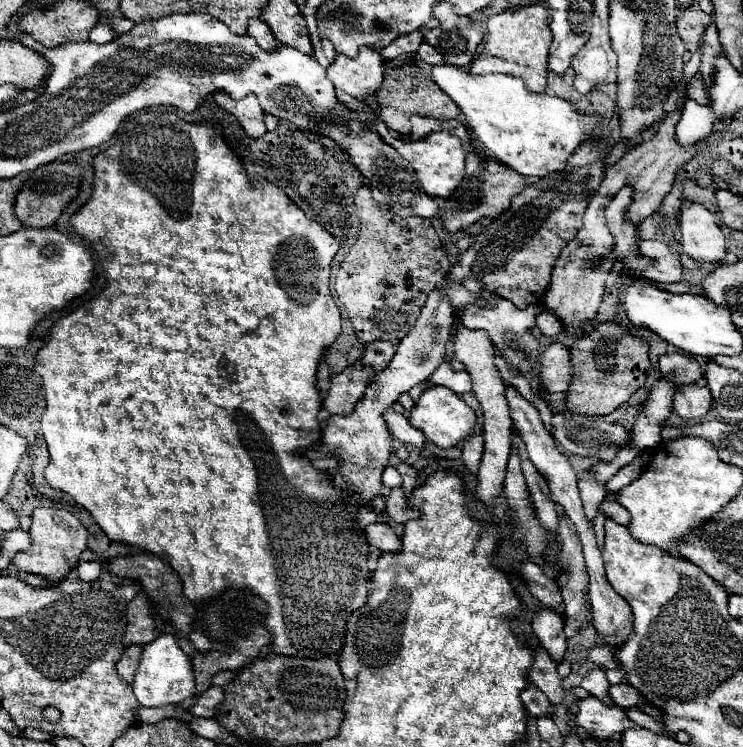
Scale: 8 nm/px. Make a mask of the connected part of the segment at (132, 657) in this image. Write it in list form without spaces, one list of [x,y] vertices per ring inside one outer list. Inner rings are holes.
[[[131,645],[125,649],[125,653],[121,655],[121,659],[117,661],[117,673],[127,681],[133,683],[133,675],[137,671],[139,665],[139,657],[141,657],[141,645]]]

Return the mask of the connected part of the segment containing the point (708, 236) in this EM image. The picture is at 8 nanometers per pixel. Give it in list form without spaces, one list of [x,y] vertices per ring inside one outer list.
[[[691,203],[689,207],[679,211],[679,231],[683,251],[695,261],[725,261],[725,237],[715,223],[713,213],[707,211],[703,205]]]

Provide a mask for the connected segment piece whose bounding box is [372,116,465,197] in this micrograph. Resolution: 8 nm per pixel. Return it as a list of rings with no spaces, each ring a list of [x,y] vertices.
[[[378,116],[375,117],[372,128],[387,144],[395,147],[401,157],[405,157],[411,163],[411,167],[413,167],[415,175],[419,177],[421,187],[425,189],[427,195],[431,195],[431,197],[449,197],[455,191],[455,187],[461,183],[461,179],[465,177],[463,145],[449,131],[435,131],[435,133],[429,133],[425,139],[417,139],[417,141],[415,139],[398,139],[391,135]]]

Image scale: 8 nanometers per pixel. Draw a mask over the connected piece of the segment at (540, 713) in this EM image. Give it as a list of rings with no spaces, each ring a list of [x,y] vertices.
[[[531,683],[527,685],[525,691],[521,691],[521,699],[527,707],[527,711],[533,715],[533,717],[553,717],[553,707],[551,703],[547,701],[547,697],[537,689],[533,687]]]

